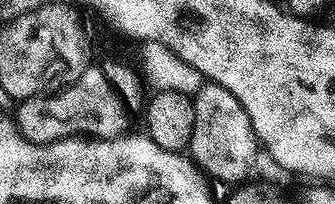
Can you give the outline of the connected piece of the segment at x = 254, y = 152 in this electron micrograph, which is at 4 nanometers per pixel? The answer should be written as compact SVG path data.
M211 81L199 88L193 99L196 128L192 128L189 157L198 163L204 174L214 176L220 182L241 183L245 179L242 177L253 168L254 161L260 155L260 143L254 135L252 120L248 120L248 112L244 112L240 100L236 100L228 88Z

